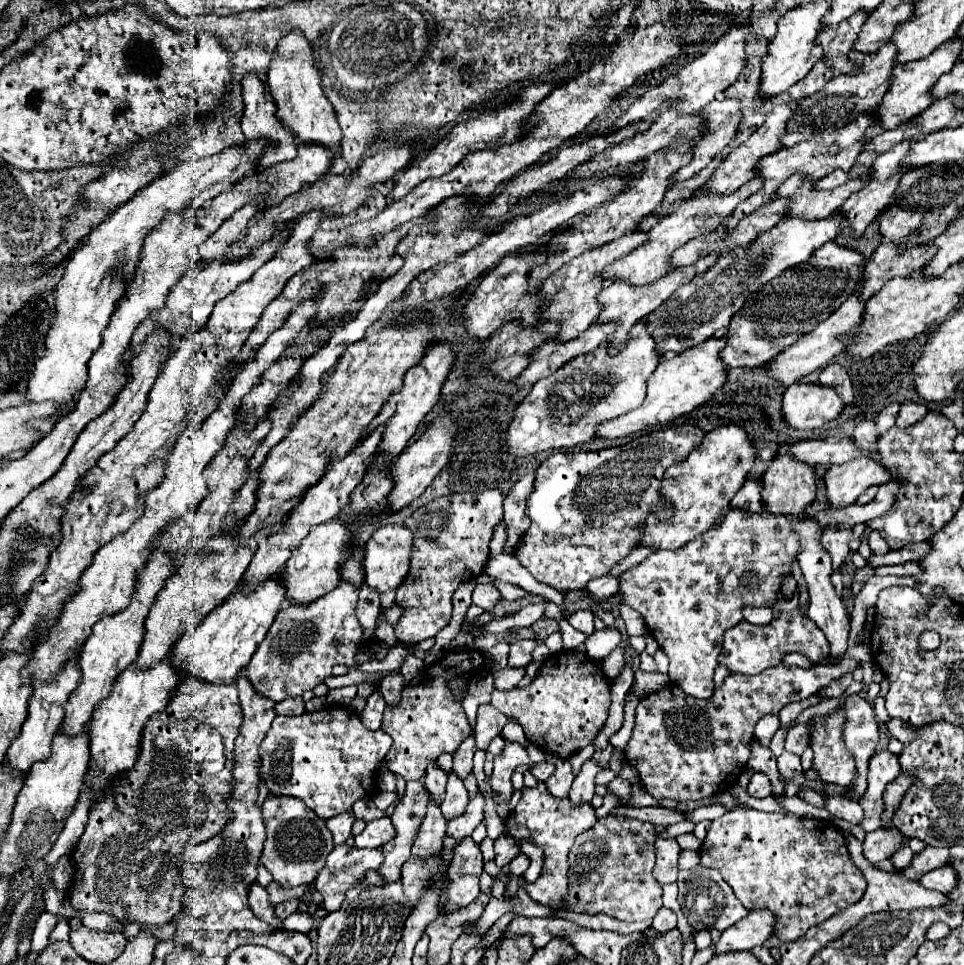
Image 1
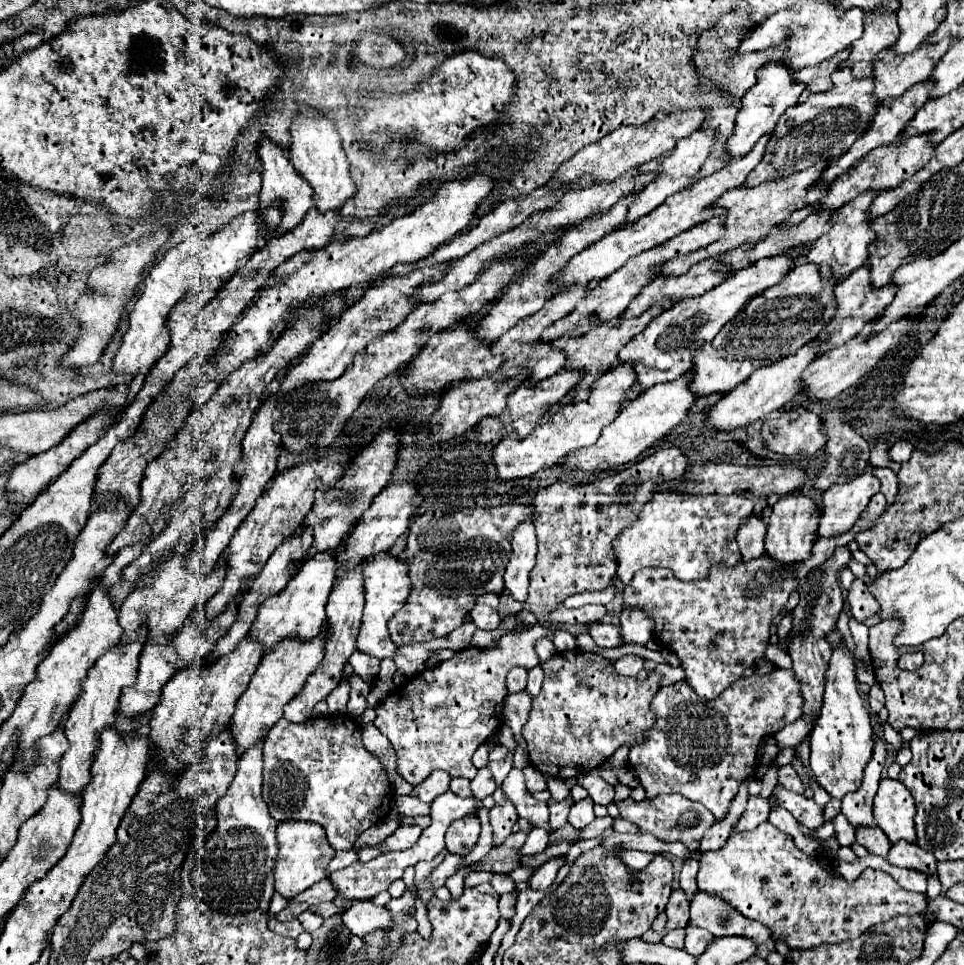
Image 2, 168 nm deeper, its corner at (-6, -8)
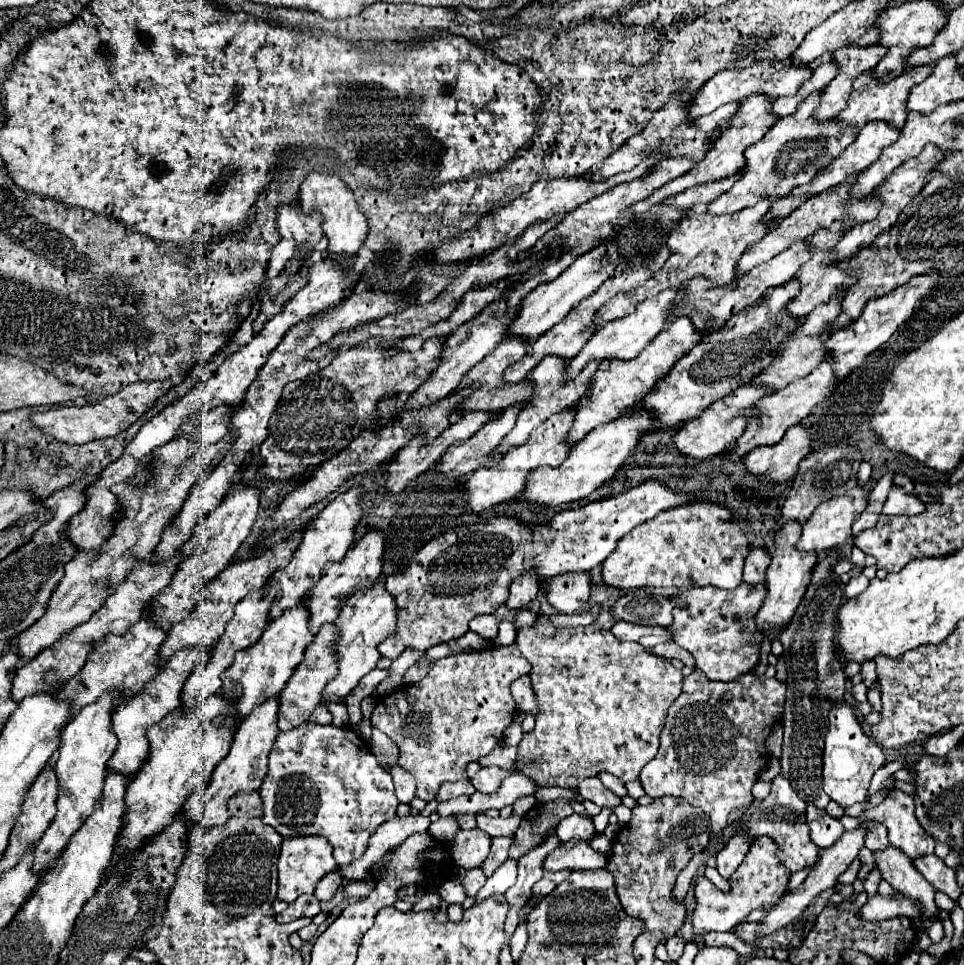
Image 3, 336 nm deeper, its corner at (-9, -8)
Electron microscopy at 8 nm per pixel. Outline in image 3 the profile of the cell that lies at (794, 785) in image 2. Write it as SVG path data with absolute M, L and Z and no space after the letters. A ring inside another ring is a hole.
M775 777L773 779L773 787L771 787L771 793L765 801L761 801L761 805L751 813L749 819L743 819L739 821L739 827L737 827L737 835L739 833L749 833L753 839L757 837L771 837L779 851L777 851L777 857L779 861L791 871L801 871L805 867L813 867L815 861L817 861L817 855L819 855L819 847L811 841L809 837L809 827L807 827L807 821L805 821L805 801L795 793L795 789L791 787L791 783L785 779L785 777Z

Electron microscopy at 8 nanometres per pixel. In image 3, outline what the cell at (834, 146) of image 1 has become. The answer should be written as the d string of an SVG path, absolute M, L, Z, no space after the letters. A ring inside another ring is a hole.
M759 201L755 207L743 209L743 213L735 213L735 215L727 215L727 217L709 215L709 213L691 213L691 217L685 217L667 237L667 247L671 249L671 255L665 261L665 265L657 273L653 273L653 277L645 285L641 285L633 295L621 293L615 299L611 299L607 305L603 305L603 309L599 309L599 313L595 315L595 321L593 321L595 331L601 329L603 323L607 323L607 321L615 321L625 315L631 315L635 311L635 307L641 301L645 301L647 297L655 297L663 289L681 287L683 283L687 283L693 277L705 277L715 287L733 283L735 265L737 265L739 257L767 233L767 225L763 225L761 219L767 213L771 203L773 201Z

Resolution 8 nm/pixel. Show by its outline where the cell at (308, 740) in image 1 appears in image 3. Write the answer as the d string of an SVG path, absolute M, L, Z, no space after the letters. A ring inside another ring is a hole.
M303 723L297 729L277 735L269 753L269 769L259 795L263 799L263 821L267 825L271 825L285 839L297 835L321 835L329 839L337 865L349 865L351 861L359 859L367 851L369 837L379 825L395 817L395 809L399 805L393 793L393 779L379 767L367 741L361 739L351 727L317 723Z

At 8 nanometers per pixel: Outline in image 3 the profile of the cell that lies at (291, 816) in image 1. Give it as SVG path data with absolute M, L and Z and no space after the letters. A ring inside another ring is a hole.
M291 837L291 841L283 841L279 855L279 893L277 899L293 903L303 893L313 893L319 879L327 873L335 871L335 859L331 855L331 843L323 837Z

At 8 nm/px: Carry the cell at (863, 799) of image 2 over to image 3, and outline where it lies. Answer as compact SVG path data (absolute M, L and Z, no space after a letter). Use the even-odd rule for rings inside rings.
M875 825L875 829L871 829L871 833L867 833L867 849L871 851L883 851L889 847L889 839L887 839L887 829L885 825Z

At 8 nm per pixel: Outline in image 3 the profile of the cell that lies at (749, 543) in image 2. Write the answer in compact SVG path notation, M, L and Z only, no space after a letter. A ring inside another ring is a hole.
M753 549L749 551L745 559L745 571L743 571L743 581L747 585L759 585L765 583L765 571L769 567L769 553L765 549Z

